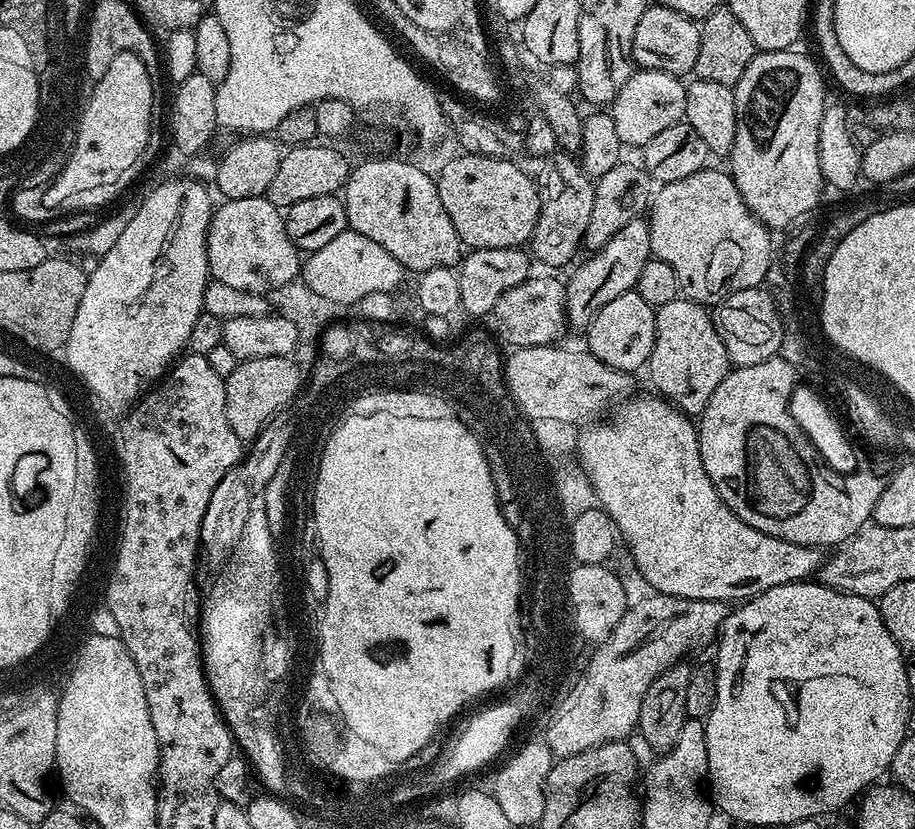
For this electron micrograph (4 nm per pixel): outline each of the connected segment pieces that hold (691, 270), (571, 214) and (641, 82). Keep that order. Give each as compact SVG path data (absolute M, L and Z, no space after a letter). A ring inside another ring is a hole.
M705 166L701 172L690 174L690 178L678 178L678 182L659 185L658 191L651 197L650 211L646 216L653 257L666 262L666 266L674 270L681 293L687 299L705 306L715 306L738 290L761 287L774 259L773 233L748 209L731 175L712 167Z
M561 150L543 157L539 164L534 181L540 196L540 213L530 241L530 252L537 261L540 259L549 264L552 267L549 269L560 270L556 268L562 267L576 251L581 251L584 235L590 226L590 210L594 210L594 180L586 175L575 155Z
M641 68L633 71L631 78L618 90L610 105L610 115L614 118L614 127L618 129L621 145L636 144L643 146L655 138L666 126L674 126L684 120L686 114L686 90L688 84L674 74L662 70Z

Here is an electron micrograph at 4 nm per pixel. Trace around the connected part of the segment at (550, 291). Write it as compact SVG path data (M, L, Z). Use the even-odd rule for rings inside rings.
M548 274L552 276L536 276L529 275L528 279L522 281L518 286L514 286L514 290L506 290L506 294L502 294L502 298L498 298L496 303L496 311L494 319L496 319L496 328L500 331L499 339L506 343L512 344L513 349L529 348L530 346L542 346L543 344L555 345L556 340L563 332L566 332L566 287L563 279L559 280L559 275Z

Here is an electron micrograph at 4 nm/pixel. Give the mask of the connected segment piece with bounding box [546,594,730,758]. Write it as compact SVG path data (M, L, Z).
M647 595L637 604L636 601L629 603L618 626L614 626L615 641L610 642L610 648L603 649L596 660L592 661L593 669L586 678L585 686L577 688L577 691L565 692L559 697L558 703L562 705L562 710L558 710L558 714L552 714L550 722L564 724L564 734L546 732L546 743L553 757L582 754L594 746L609 744L615 740L627 741L637 731L642 698L646 690L650 690L650 682L654 682L654 678L658 678L658 674L662 674L670 665L683 661L687 652L702 647L708 639L711 641L719 633L720 625L730 611L729 605L723 600L687 600L677 596Z

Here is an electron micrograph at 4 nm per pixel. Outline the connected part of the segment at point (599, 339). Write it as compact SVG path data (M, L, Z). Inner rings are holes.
M636 291L619 295L608 302L586 329L586 348L600 362L629 374L647 365L656 337L656 311Z

